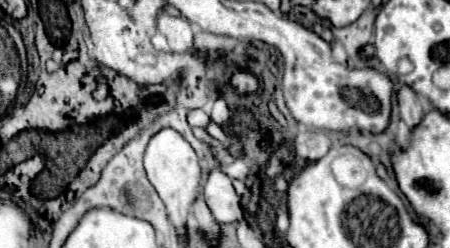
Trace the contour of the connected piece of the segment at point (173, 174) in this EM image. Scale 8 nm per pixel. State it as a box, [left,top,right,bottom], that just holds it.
[145,128,201,232]

